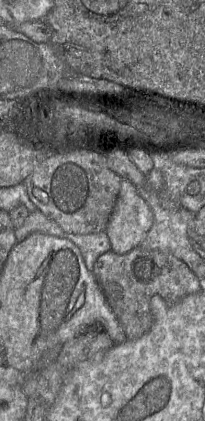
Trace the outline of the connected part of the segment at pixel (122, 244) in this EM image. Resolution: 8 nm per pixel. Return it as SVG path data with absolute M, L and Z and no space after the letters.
M122 179L115 207L106 226L111 250L125 254L140 245L153 225L149 204L139 195L137 187Z

